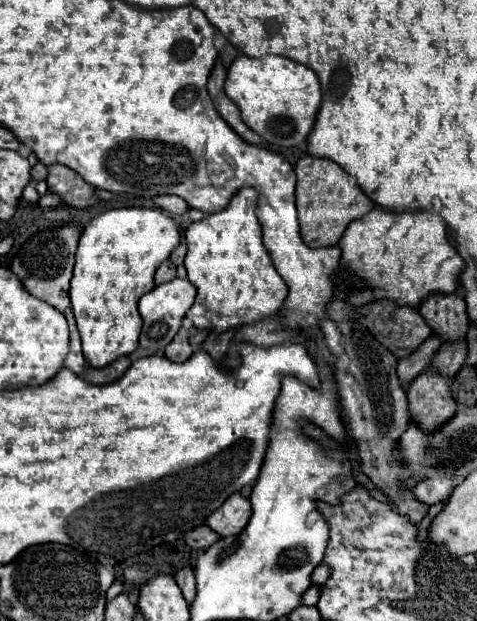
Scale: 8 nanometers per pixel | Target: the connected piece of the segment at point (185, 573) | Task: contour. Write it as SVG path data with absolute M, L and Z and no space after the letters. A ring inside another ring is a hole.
M180 567L176 569L176 575L174 575L178 587L182 589L182 595L188 603L192 603L194 595L196 595L196 581L194 581L194 573L190 567Z

